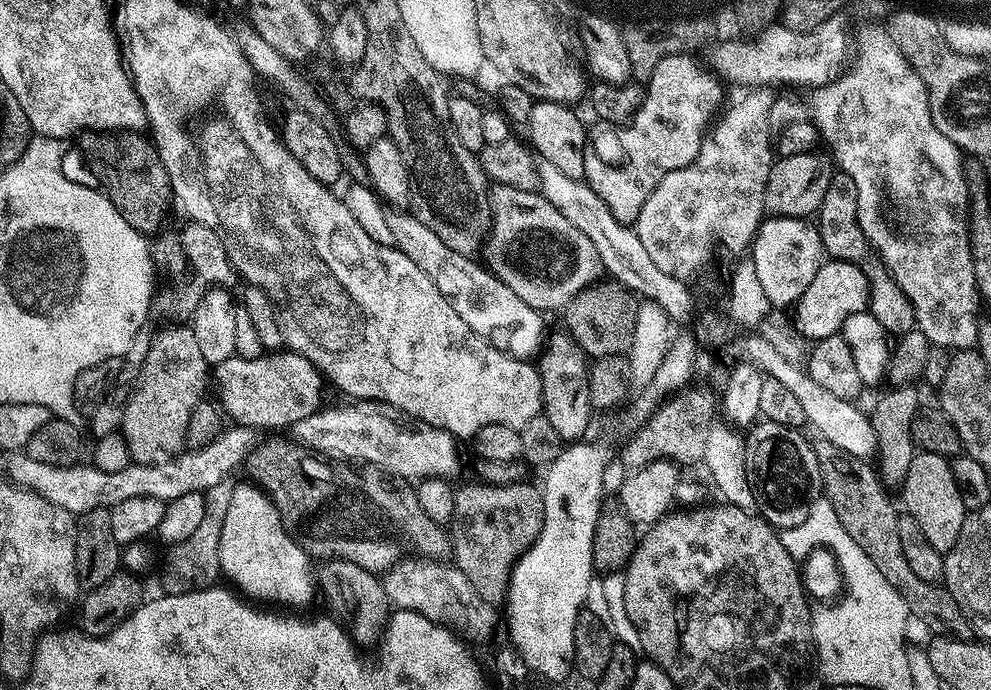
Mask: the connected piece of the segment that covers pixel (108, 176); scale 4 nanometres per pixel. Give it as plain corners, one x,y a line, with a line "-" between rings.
99,131
85,132
78,143
84,151
84,160
90,171
96,175
95,183
105,196
134,226
134,230
145,234
156,232
168,216
168,207
173,207
172,183
162,166
160,151
144,134
125,131
121,134
101,134

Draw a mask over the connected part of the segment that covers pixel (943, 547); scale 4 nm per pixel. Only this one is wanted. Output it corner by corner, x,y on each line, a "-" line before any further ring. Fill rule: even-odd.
917,451
910,462
909,470
906,471
902,492
903,511
912,516
914,522
918,522
918,527
922,529
922,534
926,534
934,550
948,553
958,543
958,534
962,530
962,522
966,515
964,495
960,493
958,482
954,482
949,457

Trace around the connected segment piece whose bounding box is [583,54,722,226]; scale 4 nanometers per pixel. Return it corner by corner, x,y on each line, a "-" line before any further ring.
688,54
670,56
654,66
654,72
644,88
644,103
629,123
621,126
608,120
596,120
594,126
588,128
583,182
606,202
618,223
635,225
642,206
646,206
646,198
650,198
658,182
662,182
662,178
666,178
666,174
674,170
682,170
695,164
696,155
700,153
700,146
706,135
704,123
720,104
722,84
707,67
699,68
691,58

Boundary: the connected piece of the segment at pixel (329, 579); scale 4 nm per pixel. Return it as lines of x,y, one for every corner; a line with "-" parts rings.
348,560
327,561
318,572
318,586
334,613
346,626
353,643
359,649
372,648
385,639
392,605
385,592
383,581
375,574

